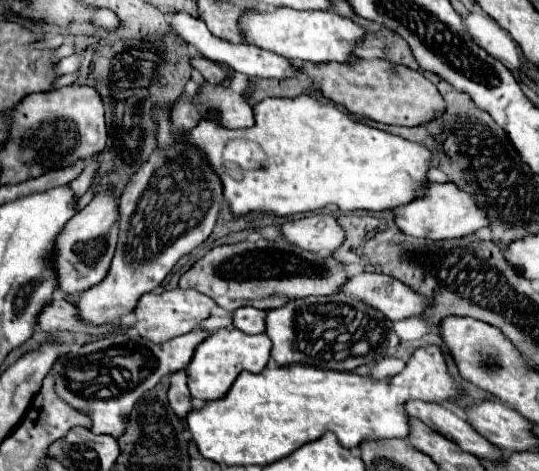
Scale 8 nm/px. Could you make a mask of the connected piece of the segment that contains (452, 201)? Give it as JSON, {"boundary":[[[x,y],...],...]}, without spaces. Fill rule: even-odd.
{"boundary":[[[432,183],[426,187],[426,197],[420,197],[408,205],[402,205],[394,209],[396,225],[412,237],[424,237],[432,241],[440,239],[454,239],[454,237],[466,237],[476,233],[482,227],[488,227],[486,211],[478,209],[478,203],[470,193],[458,189],[454,183]]]}

